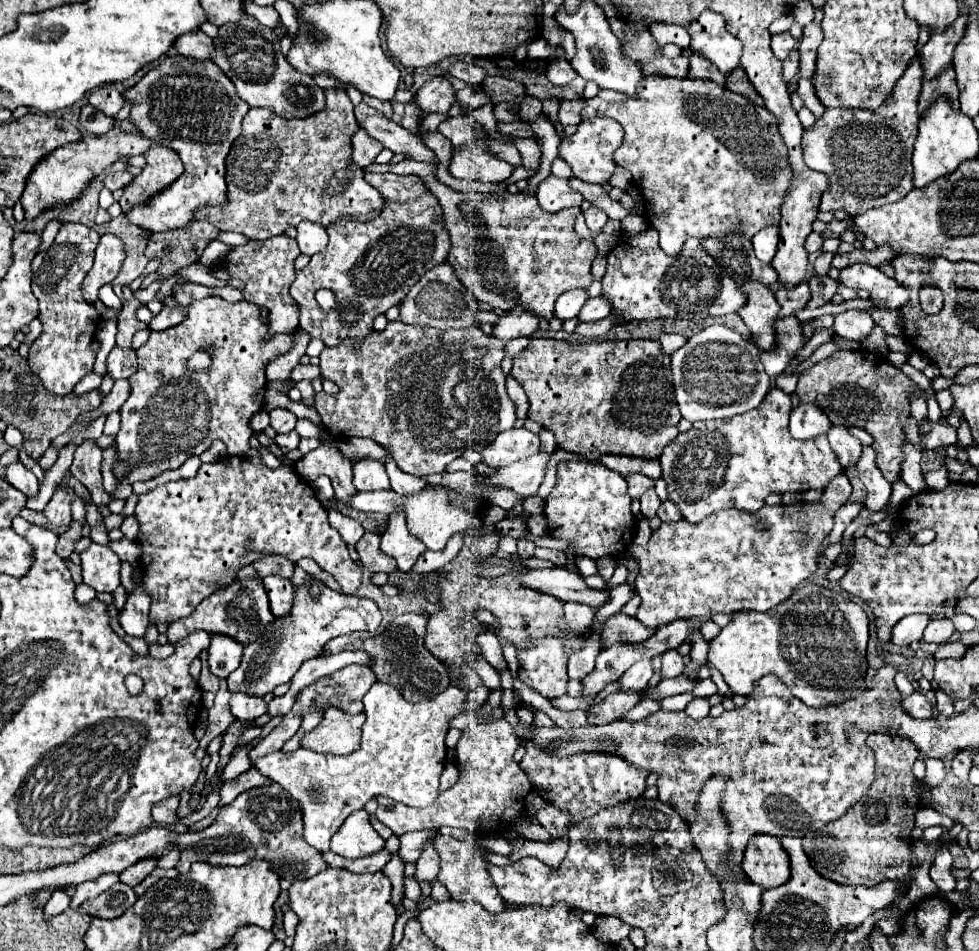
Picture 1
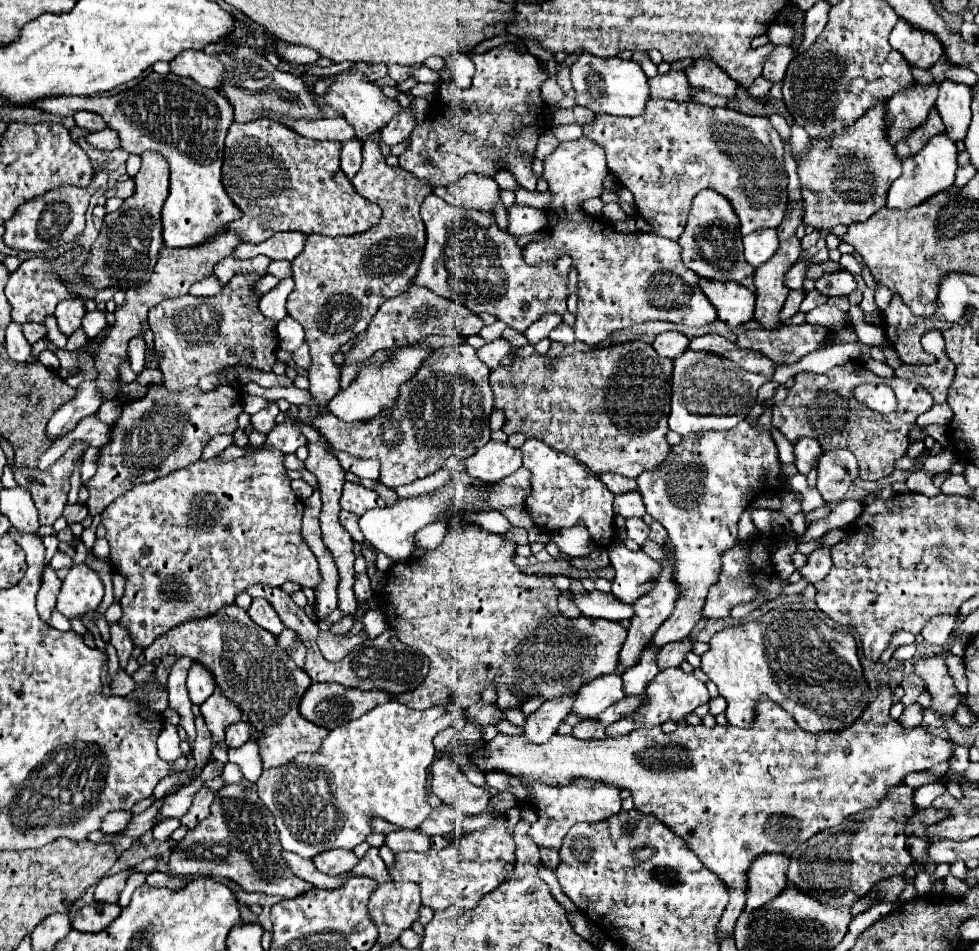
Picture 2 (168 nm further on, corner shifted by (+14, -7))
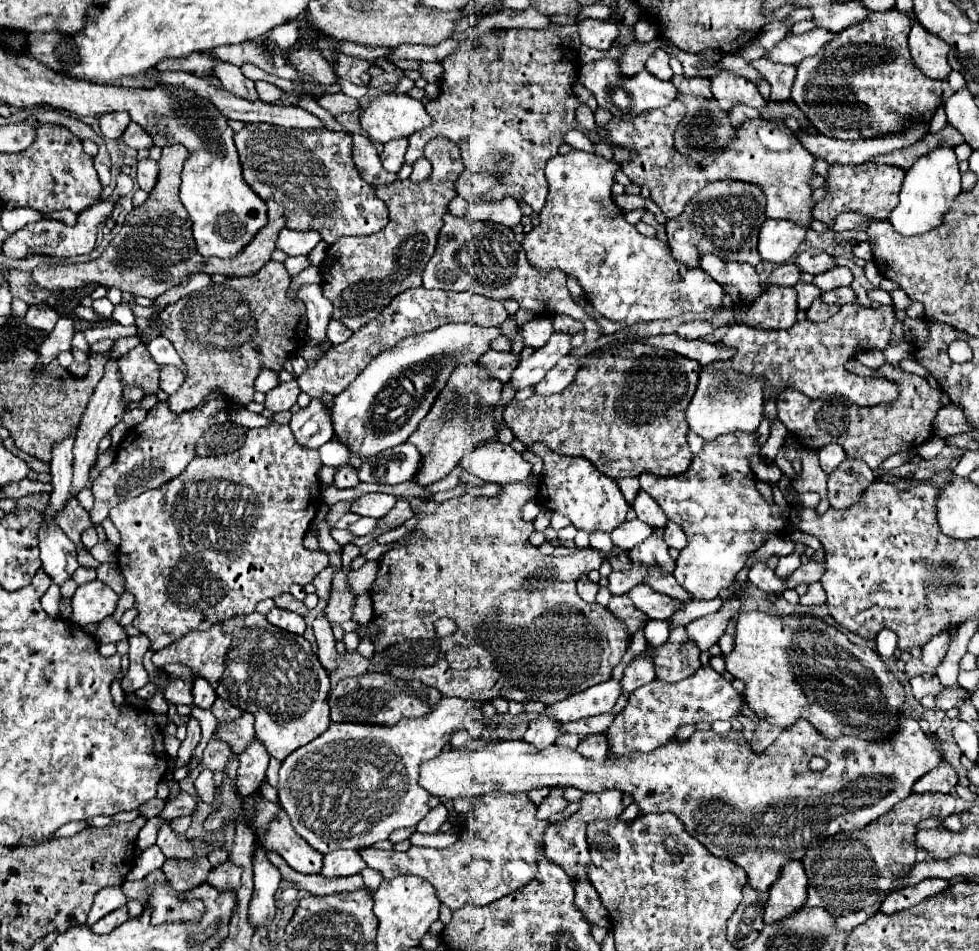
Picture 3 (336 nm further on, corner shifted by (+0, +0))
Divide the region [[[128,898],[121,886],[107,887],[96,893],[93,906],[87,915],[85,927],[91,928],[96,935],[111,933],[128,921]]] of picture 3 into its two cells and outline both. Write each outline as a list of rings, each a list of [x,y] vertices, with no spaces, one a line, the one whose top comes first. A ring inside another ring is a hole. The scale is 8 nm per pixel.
[[[121,886],[107,887],[100,890],[99,893],[96,893],[93,900],[93,906],[91,906],[91,910],[89,910],[84,923],[85,927],[92,927],[102,917],[114,912],[119,907],[126,906],[126,903],[128,903],[127,899]]]
[[[122,906],[105,917],[102,917],[101,920],[95,922],[95,925],[90,928],[96,935],[105,935],[111,933],[114,929],[120,928],[120,926],[123,925],[125,921],[128,921],[128,919],[130,919],[128,915],[128,907]]]

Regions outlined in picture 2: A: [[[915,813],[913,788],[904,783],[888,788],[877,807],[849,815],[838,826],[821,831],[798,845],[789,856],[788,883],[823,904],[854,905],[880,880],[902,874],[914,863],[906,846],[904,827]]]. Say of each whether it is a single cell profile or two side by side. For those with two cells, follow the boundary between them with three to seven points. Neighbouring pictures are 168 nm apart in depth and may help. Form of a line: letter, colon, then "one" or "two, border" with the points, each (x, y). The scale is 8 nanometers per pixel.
A: one

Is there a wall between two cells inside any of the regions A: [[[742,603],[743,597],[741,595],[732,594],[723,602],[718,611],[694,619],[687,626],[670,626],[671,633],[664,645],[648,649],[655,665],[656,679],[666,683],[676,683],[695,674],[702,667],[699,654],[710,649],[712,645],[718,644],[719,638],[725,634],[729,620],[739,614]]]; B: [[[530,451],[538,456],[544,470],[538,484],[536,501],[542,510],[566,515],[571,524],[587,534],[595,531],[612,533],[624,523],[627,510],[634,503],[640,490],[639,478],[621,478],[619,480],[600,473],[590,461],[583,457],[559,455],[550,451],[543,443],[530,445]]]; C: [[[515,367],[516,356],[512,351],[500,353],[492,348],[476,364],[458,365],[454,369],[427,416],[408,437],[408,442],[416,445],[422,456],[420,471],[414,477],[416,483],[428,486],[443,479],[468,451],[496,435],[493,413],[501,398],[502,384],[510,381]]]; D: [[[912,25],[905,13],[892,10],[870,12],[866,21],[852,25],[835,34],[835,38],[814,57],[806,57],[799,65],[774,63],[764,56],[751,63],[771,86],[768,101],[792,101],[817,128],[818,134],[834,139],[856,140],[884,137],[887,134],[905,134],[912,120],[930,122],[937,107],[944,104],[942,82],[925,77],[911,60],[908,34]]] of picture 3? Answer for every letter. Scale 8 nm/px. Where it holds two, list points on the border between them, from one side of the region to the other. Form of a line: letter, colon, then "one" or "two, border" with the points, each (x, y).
A: two, border (686, 626), (687, 635), (702, 651)
B: two, border (617, 480), (616, 484), (619, 492), (630, 506)
C: two, border (477, 363), (492, 377), (502, 383)
D: two, border (797, 66), (789, 95), (790, 100)

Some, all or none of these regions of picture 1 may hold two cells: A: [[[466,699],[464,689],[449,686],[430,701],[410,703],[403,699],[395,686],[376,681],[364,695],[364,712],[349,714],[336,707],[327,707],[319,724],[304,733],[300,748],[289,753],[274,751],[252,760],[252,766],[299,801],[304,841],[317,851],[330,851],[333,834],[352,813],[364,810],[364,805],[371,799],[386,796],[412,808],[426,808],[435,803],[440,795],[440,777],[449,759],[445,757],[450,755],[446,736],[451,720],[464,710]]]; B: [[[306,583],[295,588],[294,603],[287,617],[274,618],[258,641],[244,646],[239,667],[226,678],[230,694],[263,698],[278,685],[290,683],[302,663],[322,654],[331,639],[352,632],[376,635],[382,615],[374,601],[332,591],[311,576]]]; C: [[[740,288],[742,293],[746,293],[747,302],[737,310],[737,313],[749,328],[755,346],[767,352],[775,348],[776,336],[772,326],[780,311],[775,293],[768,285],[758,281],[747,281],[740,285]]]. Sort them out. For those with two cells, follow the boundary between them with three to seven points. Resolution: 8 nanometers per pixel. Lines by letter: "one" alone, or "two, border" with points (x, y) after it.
A: two, border (364, 711), (365, 718), (361, 727), (359, 745), (351, 752), (341, 755), (300, 748)
B: one
C: one

